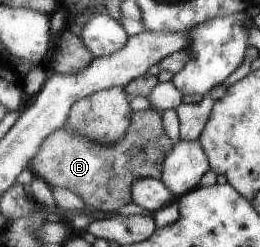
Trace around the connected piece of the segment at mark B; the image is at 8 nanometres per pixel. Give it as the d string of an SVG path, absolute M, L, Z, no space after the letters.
M151 108L136 111L132 115L131 127L117 144L96 144L84 136L74 134L67 125L56 129L43 140L38 154L31 160L29 169L34 177L43 178L49 187L65 187L76 193L86 205L92 206L95 210L115 212L118 207L132 201L133 183L141 178L161 180L164 159L172 153L174 147L175 143L164 127L162 112Z

